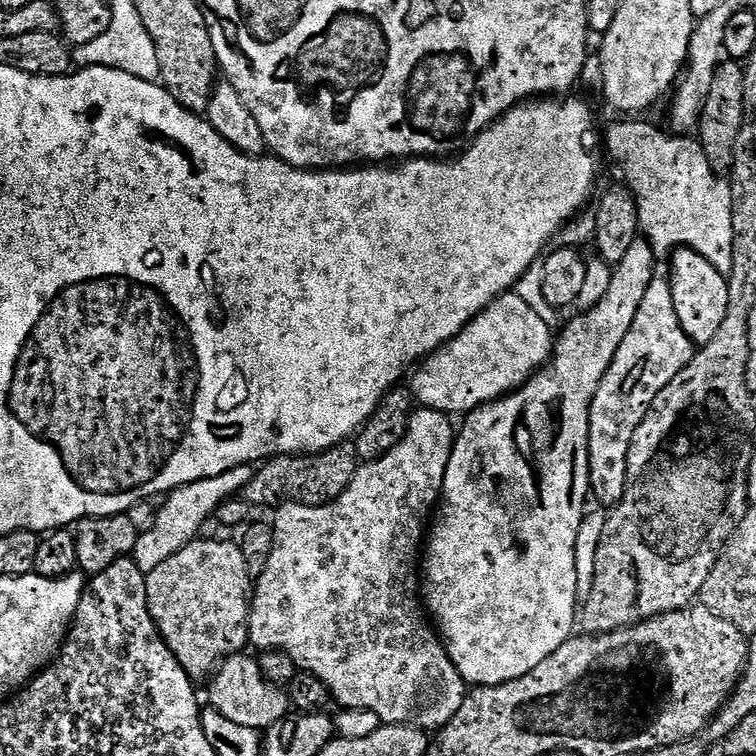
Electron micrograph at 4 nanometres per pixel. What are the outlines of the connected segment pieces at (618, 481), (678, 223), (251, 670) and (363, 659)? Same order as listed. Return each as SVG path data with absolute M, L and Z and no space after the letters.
M663 278L652 280L642 297L642 306L638 306L638 314L634 314L634 326L630 326L630 334L622 338L622 346L618 346L618 354L614 354L614 362L610 362L606 378L602 378L590 410L588 465L592 483L590 492L595 503L596 500L600 503L597 505L615 506L624 497L634 430L638 430L642 418L646 418L654 398L662 394L662 390L691 362L693 355L694 345L678 318L671 283Z
M620 118L617 124L609 126L608 133L603 133L602 140L606 148L608 144L613 162L624 168L627 187L634 193L640 208L640 231L646 234L652 252L664 258L679 247L692 248L720 271L727 271L733 258L734 238L731 183L727 179L719 180L717 169L713 168L699 139L665 132L647 124L644 118Z
M248 654L229 656L211 677L211 707L221 712L230 722L238 722L240 726L250 726L267 730L277 722L285 719L290 712L290 696L285 689L272 684L260 672L259 663Z
M423 406L417 407L413 411L410 418L410 426L406 430L406 434L402 438L402 442L398 442L398 446L394 446L394 450L390 450L382 458L377 460L370 460L361 463L360 469L354 474L354 478L350 482L350 486L346 486L344 491L337 500L330 500L326 504L302 504L299 502L289 502L279 505L275 509L276 520L271 521L272 531L276 534L276 549L270 554L270 562L266 562L266 570L255 581L254 591L252 593L252 613L248 615L248 638L251 647L256 650L267 650L273 648L274 650L282 650L290 654L294 658L297 669L302 672L309 672L312 676L316 676L322 682L326 682L326 686L332 691L332 698L335 703L339 705L341 709L346 708L361 708L362 710L370 710L374 714L378 714L381 721L385 724L415 724L416 727L425 730L439 730L444 725L450 722L450 718L454 718L454 714L458 714L458 710L462 706L464 697L466 695L466 681L458 674L458 670L454 666L454 662L448 656L448 649L444 646L444 641L438 635L437 629L434 627L433 621L430 619L429 613L426 611L426 605L422 599L422 549L426 544L426 529L430 524L430 517L433 515L434 509L437 507L438 501L441 499L444 490L444 479L446 478L446 466L450 462L450 454L452 453L452 447L456 445L457 429L452 428L449 413L439 412L433 408L425 408Z

